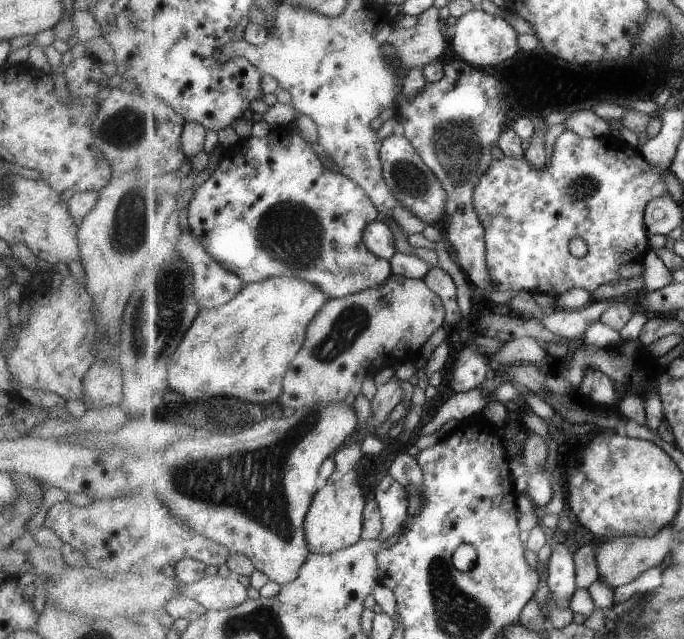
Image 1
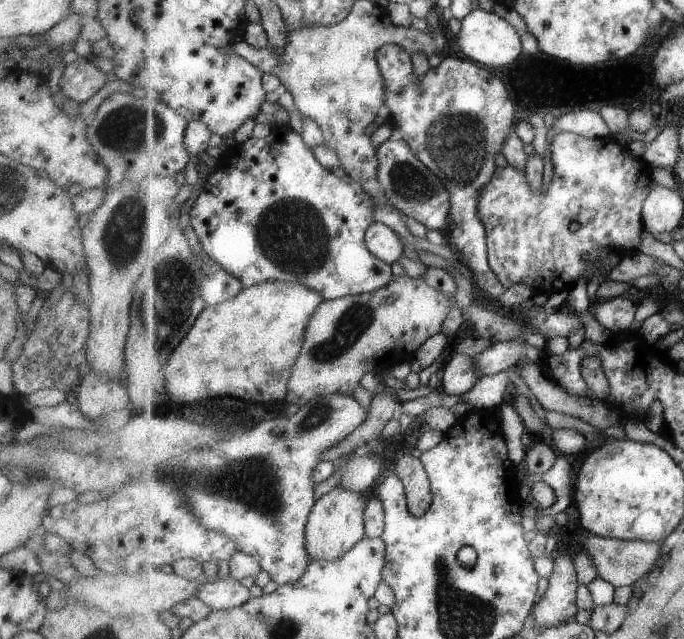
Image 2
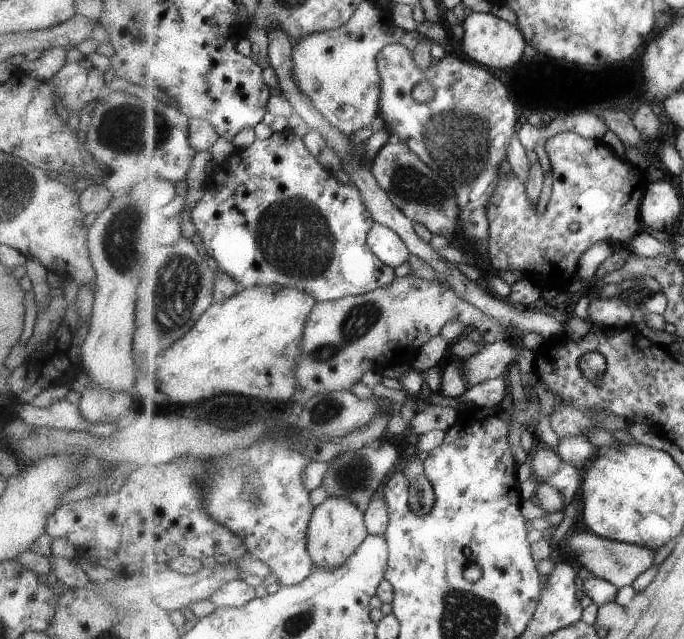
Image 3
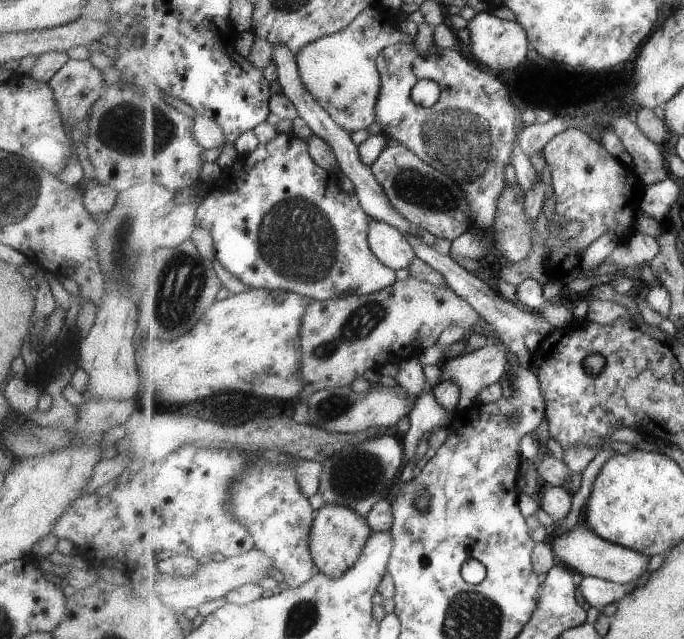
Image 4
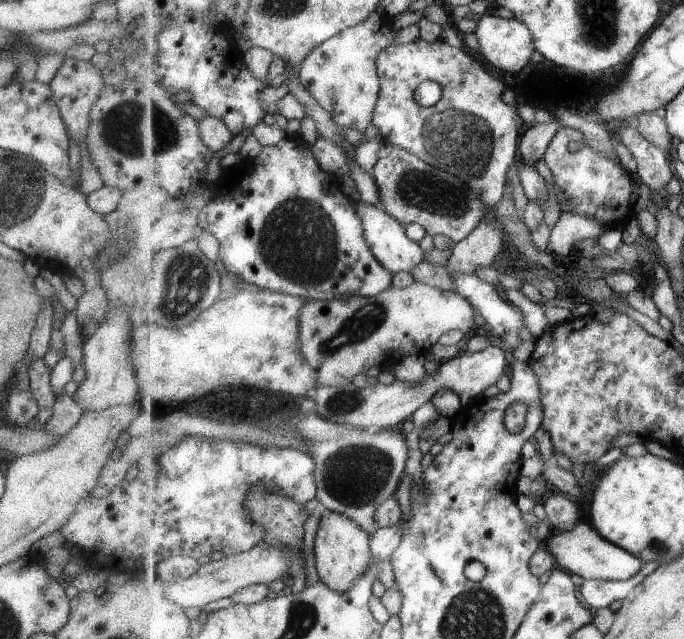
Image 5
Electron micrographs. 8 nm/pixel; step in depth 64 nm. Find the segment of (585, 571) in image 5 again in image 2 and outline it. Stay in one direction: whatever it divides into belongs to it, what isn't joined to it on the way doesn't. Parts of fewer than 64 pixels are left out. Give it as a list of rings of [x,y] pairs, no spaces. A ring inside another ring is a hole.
[[[593,534],[580,542],[580,552],[587,552],[597,568],[599,577],[611,582],[616,587],[626,587],[635,584],[644,578],[647,572],[657,564],[663,554],[663,542],[647,542],[644,540],[621,540],[616,538],[601,537]]]

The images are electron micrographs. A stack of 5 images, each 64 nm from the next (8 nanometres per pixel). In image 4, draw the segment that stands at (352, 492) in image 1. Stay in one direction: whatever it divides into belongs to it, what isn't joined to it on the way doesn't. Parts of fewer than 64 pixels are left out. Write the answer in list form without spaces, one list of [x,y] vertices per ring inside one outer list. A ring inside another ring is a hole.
[[[336,503],[323,505],[314,518],[310,535],[310,550],[316,565],[315,571],[332,579],[341,577],[359,559],[372,534],[366,518],[352,507]]]

